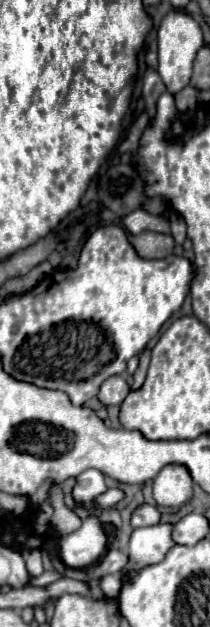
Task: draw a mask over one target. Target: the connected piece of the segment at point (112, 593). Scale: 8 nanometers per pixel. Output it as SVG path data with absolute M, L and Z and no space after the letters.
M118 573L106 575L100 581L100 587L102 587L102 591L104 591L106 597L116 597L120 593L120 585L122 585L122 581L120 581L120 575Z

